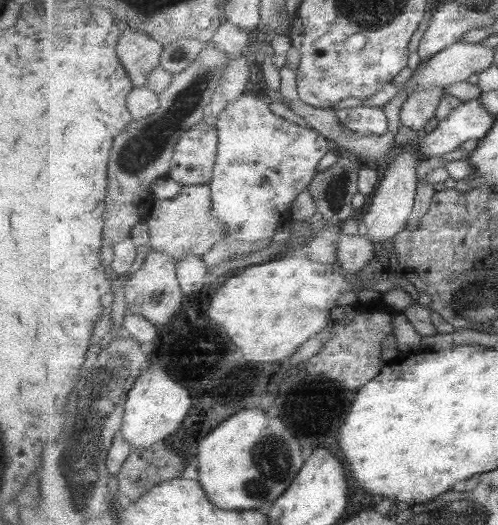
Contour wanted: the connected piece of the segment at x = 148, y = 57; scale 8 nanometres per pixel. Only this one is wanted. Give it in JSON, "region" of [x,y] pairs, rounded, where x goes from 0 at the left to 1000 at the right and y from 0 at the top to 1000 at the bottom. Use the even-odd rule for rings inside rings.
{"region":[[[253,50],[235,86],[241,116],[265,149],[269,168],[295,164],[303,139],[321,128],[331,88],[295,61]]]}

